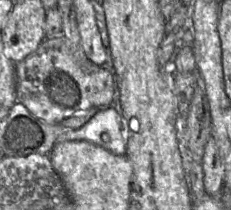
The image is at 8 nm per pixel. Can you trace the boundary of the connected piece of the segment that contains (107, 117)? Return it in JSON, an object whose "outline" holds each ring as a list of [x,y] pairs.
{"outline":[[[113,106],[98,111],[78,129],[60,124],[56,143],[64,141],[88,141],[115,155],[126,155],[123,119]]]}

